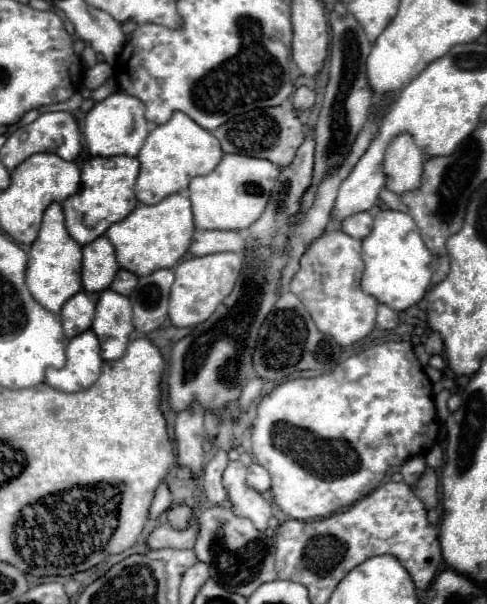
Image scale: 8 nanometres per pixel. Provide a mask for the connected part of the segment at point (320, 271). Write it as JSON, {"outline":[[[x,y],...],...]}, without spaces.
{"outline":[[[325,231],[301,257],[301,269],[289,285],[301,303],[305,303],[309,315],[313,315],[317,329],[325,335],[333,335],[341,345],[353,345],[367,337],[375,327],[377,301],[359,287],[363,269],[361,241],[345,235],[343,231]]]}

